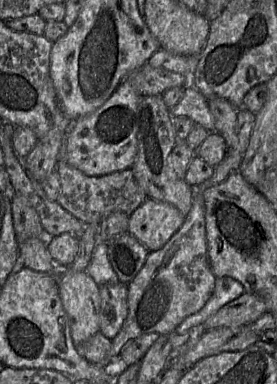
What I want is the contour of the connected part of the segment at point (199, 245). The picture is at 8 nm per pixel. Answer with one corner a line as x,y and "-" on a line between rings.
244,107
238,108
237,119
235,124
235,134
237,137
236,145
231,148
226,148
226,153
223,160
216,165
212,176
204,181
199,186
194,188
192,197
192,206
180,228
173,234
167,243
159,250
149,252
145,263
138,274
128,283
128,313
117,335
111,340
111,350
109,358
101,364
96,364
104,367
111,367
117,363
120,351
123,346
131,339
137,338
147,333
157,333
159,335
169,335
173,333
175,328
189,315
201,309
213,293
215,286
215,275
212,273
208,255
207,242
205,234
205,204
203,192
215,185
225,181
230,173
239,169
243,154
246,151
251,132
255,122
255,113
247,110

